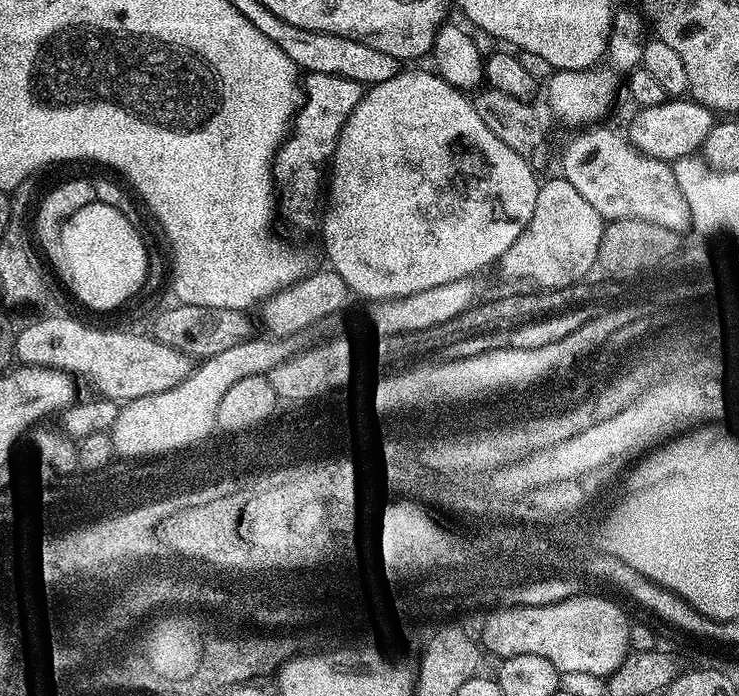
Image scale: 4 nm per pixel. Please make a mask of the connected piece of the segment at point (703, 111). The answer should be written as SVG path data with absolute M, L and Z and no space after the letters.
M669 98L658 106L639 109L636 115L632 125L626 129L628 139L639 152L667 162L699 153L714 125L712 109L691 98Z

